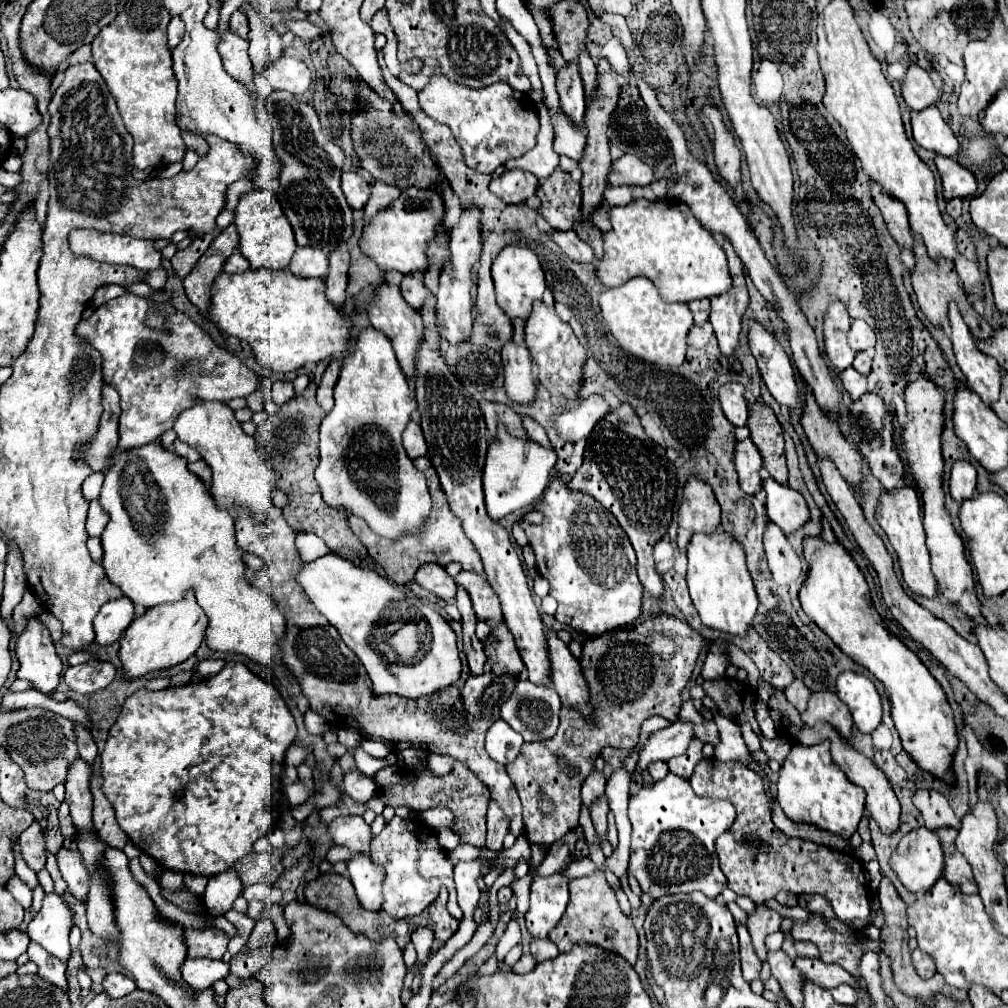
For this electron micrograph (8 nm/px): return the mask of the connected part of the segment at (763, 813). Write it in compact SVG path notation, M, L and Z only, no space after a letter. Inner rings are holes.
M702 758L698 762L698 766L694 768L690 784L692 784L694 792L700 796L726 798L726 800L732 800L732 804L736 806L734 824L716 842L722 872L728 878L730 890L734 890L738 896L752 898L756 904L764 904L766 900L776 898L776 894L780 890L790 892L794 896L820 894L828 900L828 904L832 906L838 920L842 920L846 924L850 924L854 920L868 924L868 920L870 920L870 896L868 896L868 886L866 886L866 876L864 876L864 864L860 864L860 860L854 860L854 856L850 852L830 850L822 844L812 844L812 842L802 840L802 838L784 836L770 820L770 806L766 802L764 782L762 782L762 776L758 772L754 772L752 768L742 766L738 762L718 762L714 758Z

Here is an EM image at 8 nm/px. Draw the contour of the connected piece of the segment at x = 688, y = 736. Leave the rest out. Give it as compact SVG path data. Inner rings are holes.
M680 720L672 722L668 728L658 730L654 734L650 734L650 738L642 744L642 748L638 748L638 760L636 771L632 775L630 785L630 795L635 794L642 788L643 780L641 772L654 760L664 760L668 762L674 756L680 756L686 752L690 740L692 740L692 726L684 724Z

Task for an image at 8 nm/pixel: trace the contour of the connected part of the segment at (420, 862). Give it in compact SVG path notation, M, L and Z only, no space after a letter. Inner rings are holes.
M392 818L372 842L372 860L380 868L384 868L382 912L388 912L388 916L392 916L394 920L420 914L430 902L436 900L442 886L446 886L450 892L450 914L456 920L464 918L456 902L450 854L440 846L438 836L428 826L418 826L414 818Z

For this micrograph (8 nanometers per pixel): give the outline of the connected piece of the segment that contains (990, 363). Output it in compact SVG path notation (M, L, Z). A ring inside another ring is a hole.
M954 302L948 306L948 316L952 326L950 340L954 346L958 366L966 376L966 384L972 388L972 392L976 392L982 398L986 406L992 406L1000 396L1002 370L994 358L982 354L976 348L976 342Z

